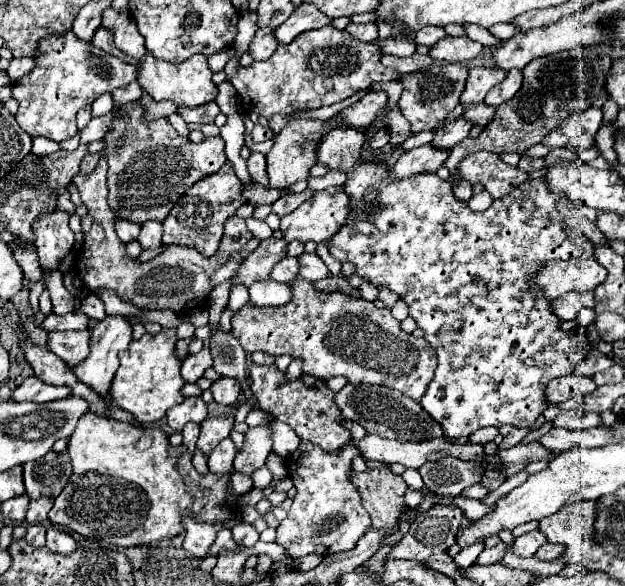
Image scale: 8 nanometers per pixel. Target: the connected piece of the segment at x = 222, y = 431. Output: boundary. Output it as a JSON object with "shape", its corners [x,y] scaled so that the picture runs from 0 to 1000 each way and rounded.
{"shape":[[[381,686],[371,693],[371,703],[368,703],[365,710],[330,713],[330,717],[320,724],[317,765],[320,765],[326,775],[336,775],[352,751],[365,747],[371,727],[374,727],[374,696],[381,696]]]}

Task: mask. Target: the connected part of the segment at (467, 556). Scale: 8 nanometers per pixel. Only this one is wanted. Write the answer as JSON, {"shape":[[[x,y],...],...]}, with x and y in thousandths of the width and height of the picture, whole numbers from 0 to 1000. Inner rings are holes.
{"shape":[[[762,922],[758,928],[752,928],[752,932],[746,932],[742,939],[736,939],[730,949],[726,949],[726,959],[733,962],[733,966],[739,966],[739,969],[749,969],[749,966],[755,966],[758,959],[762,959],[762,952],[765,952],[765,945],[774,939],[774,928],[771,928],[771,922]]]}

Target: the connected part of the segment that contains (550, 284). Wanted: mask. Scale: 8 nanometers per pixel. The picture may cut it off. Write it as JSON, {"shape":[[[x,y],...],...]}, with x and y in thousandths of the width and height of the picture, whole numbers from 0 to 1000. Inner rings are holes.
{"shape":[[[915,440],[909,447],[877,447],[854,468],[854,485],[877,512],[896,509],[906,498],[950,495],[970,478],[970,461],[954,440]]]}

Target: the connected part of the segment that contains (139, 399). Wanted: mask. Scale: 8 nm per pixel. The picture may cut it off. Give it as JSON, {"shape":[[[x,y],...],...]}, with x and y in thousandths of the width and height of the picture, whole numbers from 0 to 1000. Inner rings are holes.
{"shape":[[[256,563],[253,570],[230,570],[224,580],[211,580],[205,597],[192,601],[192,628],[186,635],[186,648],[179,652],[179,683],[186,686],[189,696],[208,703],[224,724],[240,724],[256,717],[269,696],[275,696],[278,689],[288,689],[294,683],[291,676],[291,659],[298,655],[288,642],[288,625],[291,614],[282,608],[282,563]]]}

